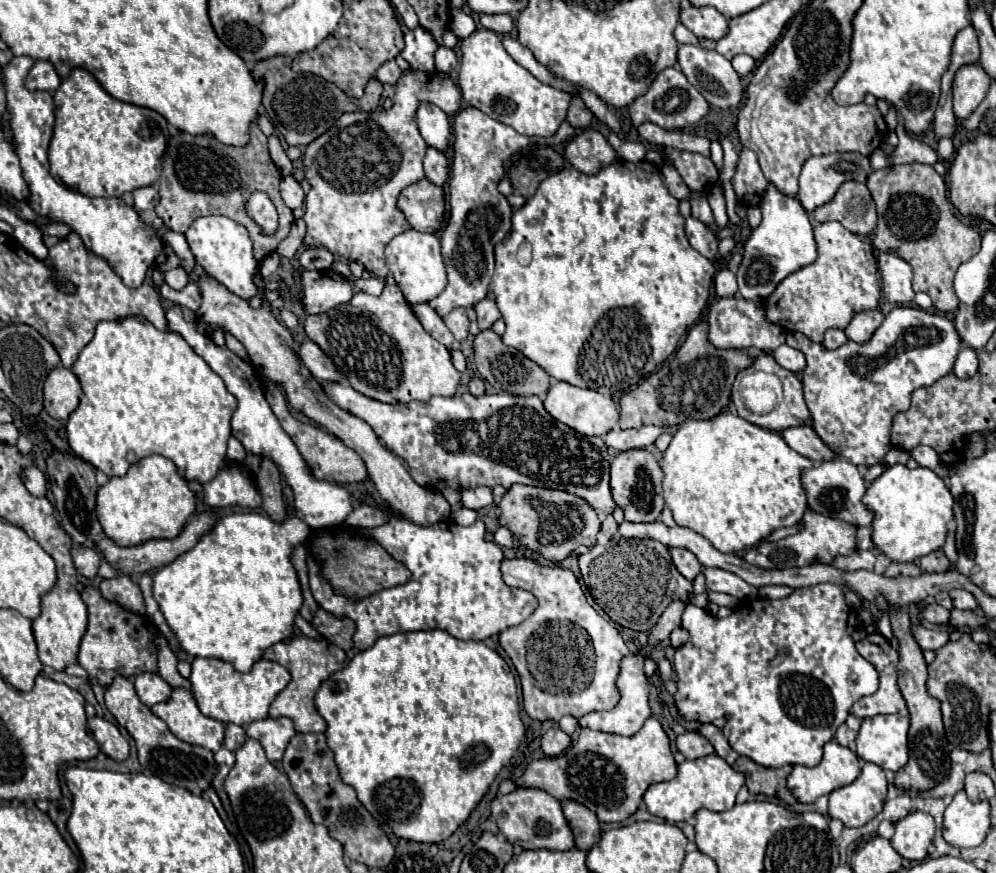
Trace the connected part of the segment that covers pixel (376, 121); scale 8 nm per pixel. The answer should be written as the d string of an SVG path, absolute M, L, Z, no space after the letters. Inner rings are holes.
M406 72L396 82L396 96L390 110L382 112L350 112L338 118L338 122L314 142L304 148L304 174L308 184L312 186L306 194L304 222L306 222L306 246L322 246L328 248L334 256L342 256L346 260L360 262L368 272L378 278L386 278L388 268L384 264L384 248L386 244L400 232L408 230L410 224L396 208L398 194L416 180L424 178L422 158L426 152L426 142L418 132L416 110L422 102L430 102L439 106L448 116L454 116L462 108L460 88L450 80L446 72Z

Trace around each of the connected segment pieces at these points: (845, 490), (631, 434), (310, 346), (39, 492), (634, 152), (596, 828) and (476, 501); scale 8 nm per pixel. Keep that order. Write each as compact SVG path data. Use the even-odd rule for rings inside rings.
M832 458L832 460L818 462L812 468L802 472L802 484L804 484L804 492L808 496L808 508L812 512L840 518L840 520L850 522L854 526L870 526L872 524L874 516L862 504L862 496L866 492L866 483L852 462L848 462L844 458Z
M640 426L640 428L630 428L630 430L614 428L604 436L604 442L608 448L616 448L620 452L632 450L632 448L648 448L656 442L656 438L662 432L674 434L676 428L658 428L658 426Z
M306 340L306 342L298 344L296 354L302 360L302 364L312 372L314 378L318 378L318 380L332 380L332 382L338 382L338 380L344 378L338 372L338 368L334 366L334 362L314 342Z
M28 466L24 472L22 472L22 480L26 484L26 488L30 490L30 494L34 496L46 496L46 478L44 474L36 468L36 466Z
M609 132L607 139L616 151L619 159L634 163L645 159L647 150L642 143L623 140L613 132Z
M560 800L562 802L562 812L564 818L568 820L572 834L574 834L574 844L580 850L590 850L598 840L600 840L600 824L598 818L592 810L584 808L582 804L576 804L576 800Z
M484 486L462 490L462 504L464 504L464 508L480 510L480 508L492 504L492 490L484 488Z

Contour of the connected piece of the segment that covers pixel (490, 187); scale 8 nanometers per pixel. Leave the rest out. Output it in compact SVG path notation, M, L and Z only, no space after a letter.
M464 108L454 116L454 164L452 164L452 180L450 180L450 220L442 232L442 256L448 270L448 284L444 292L430 300L428 304L436 310L440 318L448 316L458 306L474 306L488 294L488 286L494 274L494 246L504 240L510 232L512 208L498 192L498 182L504 178L504 162L518 150L526 148L532 140L528 136L518 134L514 128L500 124L498 120L486 116L478 108Z

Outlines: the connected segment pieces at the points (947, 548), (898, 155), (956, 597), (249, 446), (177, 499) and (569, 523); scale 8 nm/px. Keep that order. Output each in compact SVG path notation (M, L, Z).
M954 522L950 524L950 530L948 530L948 536L946 536L946 544L944 544L944 554L948 556L948 560L950 560L950 570L954 570L954 564L956 564L956 560L958 560L958 556L956 556L956 544L954 544Z
M904 130L898 132L898 146L896 146L896 152L894 152L894 164L934 164L938 162L938 154L934 148L930 148L928 144L920 142L918 138L914 136L908 136Z
M952 590L950 598L952 598L954 608L960 608L960 610L978 610L976 598L970 592L966 592L966 590Z
M172 306L166 314L168 318L168 326L172 332L178 332L190 346L196 354L200 354L206 364L224 380L228 392L236 398L238 406L232 414L232 434L244 444L244 448L250 452L250 454L260 454L260 456L268 456L270 460L274 460L280 468L280 472L284 474L286 482L292 486L294 490L294 508L296 508L296 516L300 520L304 520L310 528L326 528L326 526L336 526L336 524L342 524L346 520L346 516L352 512L352 498L348 494L346 488L342 488L340 484L334 484L334 482L328 482L328 480L318 480L312 476L310 468L306 466L302 454L298 452L296 444L290 440L290 436L282 430L278 418L274 416L274 412L270 410L266 398L264 398L264 392L262 392L262 386L260 386L260 380L254 372L254 368L240 360L238 356L234 356L228 348L220 348L216 346L208 336L202 336L198 330L196 330L196 324L192 322L186 322L182 318L182 312L180 312L180 306Z
M158 454L146 456L140 462L132 464L124 476L110 478L108 484L100 486L96 492L96 516L102 524L104 534L118 546L138 546L142 542L156 538L176 538L184 528L186 520L194 514L194 510L196 510L194 492L188 488L186 480L176 472L174 462Z
M514 484L498 504L498 526L506 526L512 536L526 548L542 554L548 562L562 562L578 546L594 546L600 530L598 514L578 496L562 490L546 490L524 484Z

